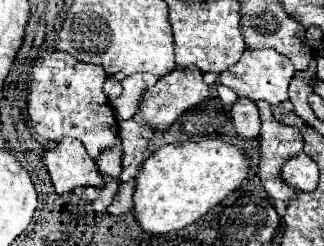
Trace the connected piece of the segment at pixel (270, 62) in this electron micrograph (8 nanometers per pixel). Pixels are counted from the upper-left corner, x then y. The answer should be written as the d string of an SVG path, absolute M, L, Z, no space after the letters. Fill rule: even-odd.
M245 49L241 59L219 75L219 83L233 89L237 97L247 97L251 101L265 99L269 105L279 105L289 99L287 89L291 79L293 79L293 67L289 59L275 53L273 49Z

